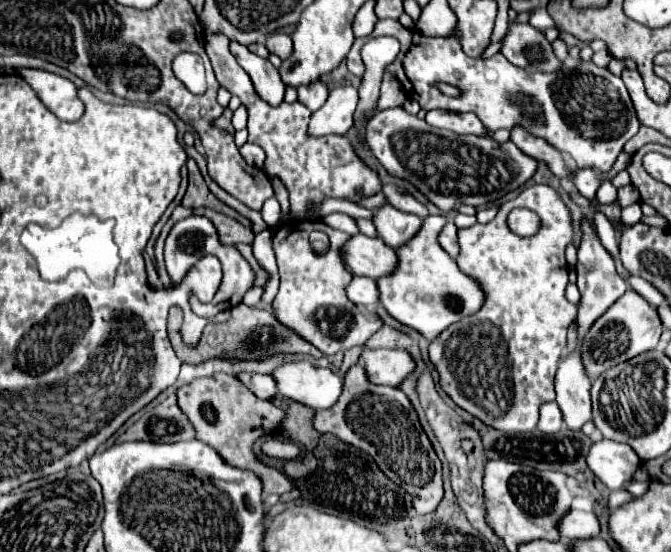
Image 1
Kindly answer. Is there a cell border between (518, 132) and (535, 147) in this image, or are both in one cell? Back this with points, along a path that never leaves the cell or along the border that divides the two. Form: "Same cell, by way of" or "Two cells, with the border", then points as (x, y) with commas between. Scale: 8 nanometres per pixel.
Same cell, by way of (523, 145)

